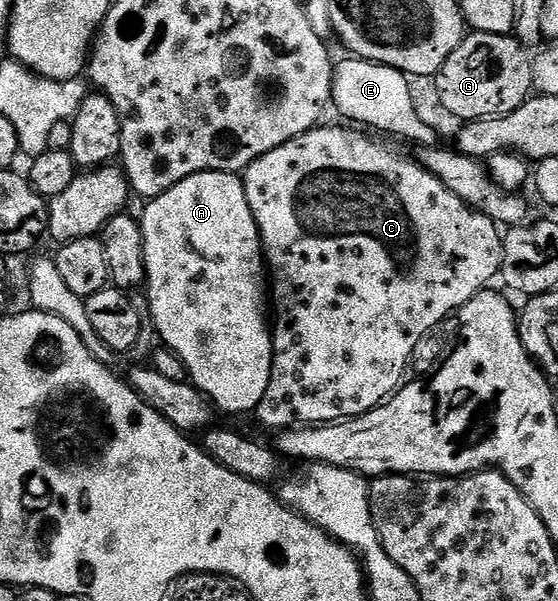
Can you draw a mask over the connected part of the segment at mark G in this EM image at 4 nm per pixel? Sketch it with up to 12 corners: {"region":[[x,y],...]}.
{"region":[[467,33],[436,79],[463,123],[531,97],[534,64],[510,34]]}

